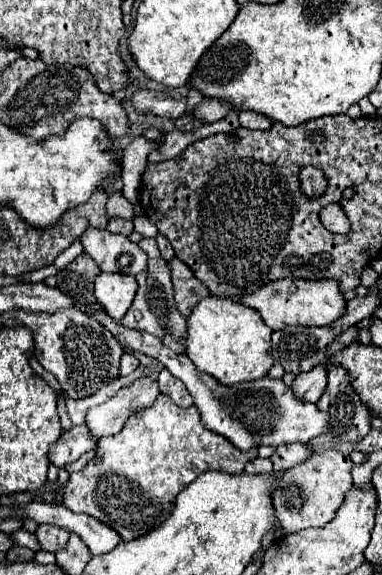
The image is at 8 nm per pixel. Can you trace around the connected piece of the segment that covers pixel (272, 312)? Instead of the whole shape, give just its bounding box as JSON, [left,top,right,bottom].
[239,279,347,331]

